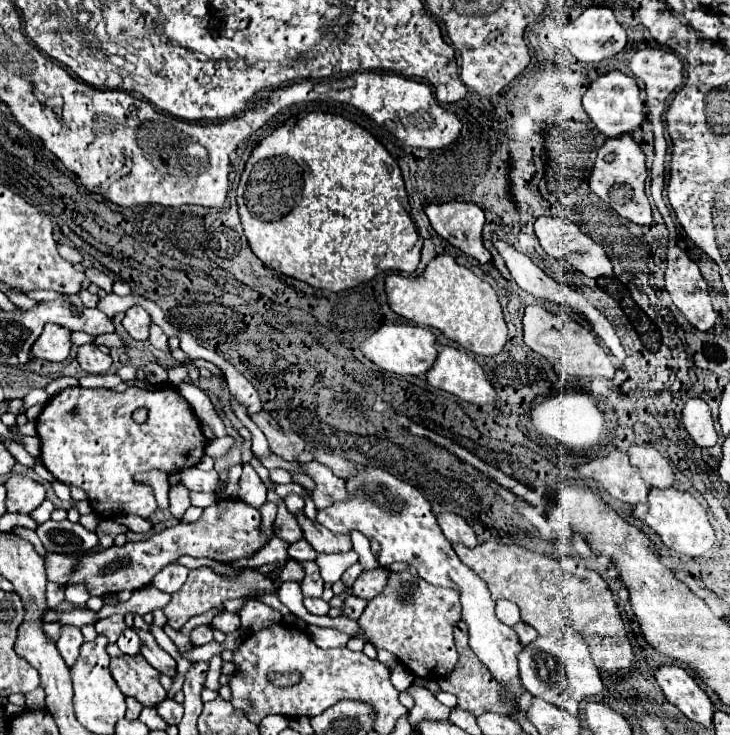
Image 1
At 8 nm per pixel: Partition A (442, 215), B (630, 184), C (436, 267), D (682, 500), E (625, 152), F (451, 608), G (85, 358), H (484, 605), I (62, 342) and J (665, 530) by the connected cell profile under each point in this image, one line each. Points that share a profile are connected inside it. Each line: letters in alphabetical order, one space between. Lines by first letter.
A
B E
C
D J
F
G
H
I

